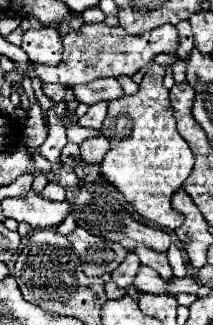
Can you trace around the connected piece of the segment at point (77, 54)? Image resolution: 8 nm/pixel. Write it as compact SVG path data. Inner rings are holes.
M82 23L78 31L68 31L62 37L62 61L56 67L34 65L36 75L44 83L60 83L64 87L86 85L98 77L132 77L136 71L146 67L160 53L176 53L178 49L178 31L172 25L162 25L142 35L128 35L120 25L108 27L106 23Z

